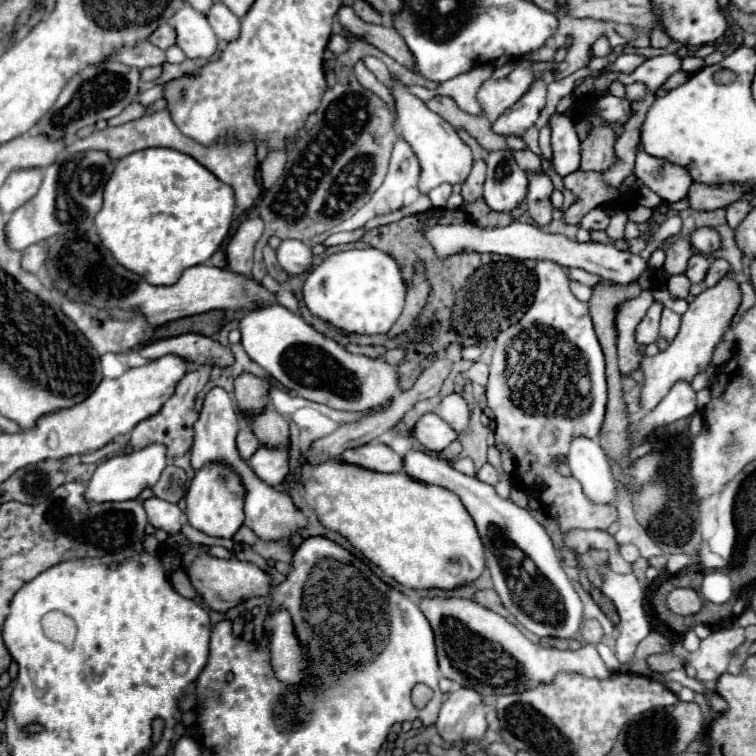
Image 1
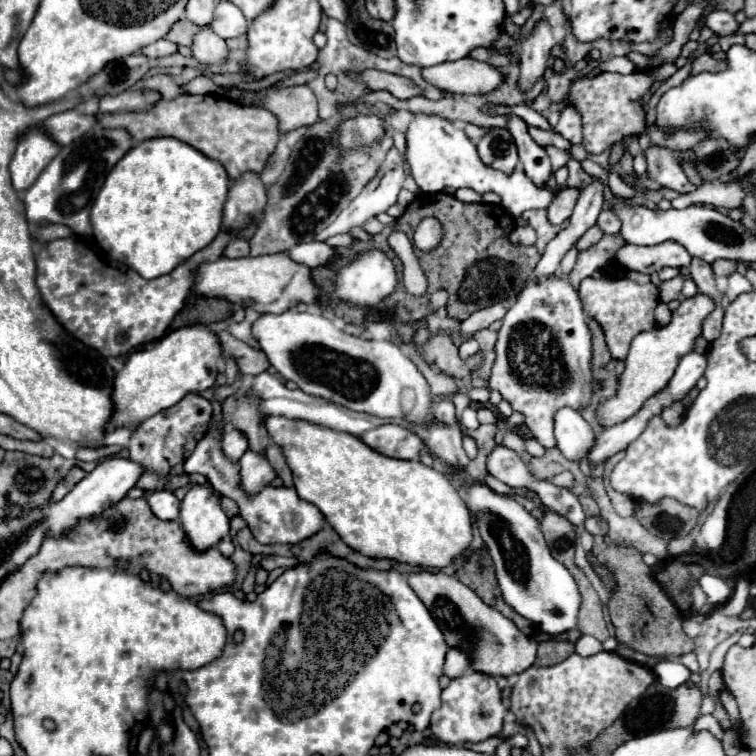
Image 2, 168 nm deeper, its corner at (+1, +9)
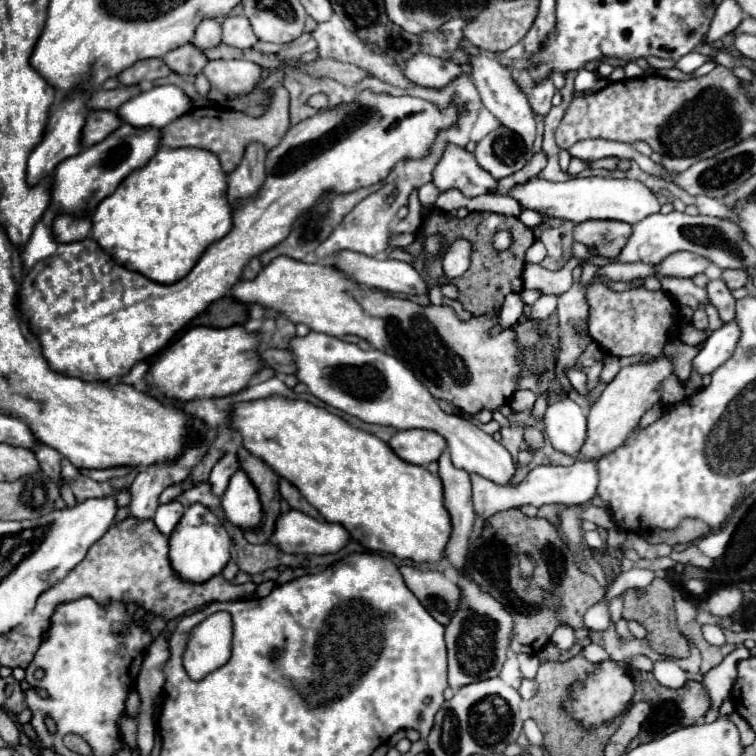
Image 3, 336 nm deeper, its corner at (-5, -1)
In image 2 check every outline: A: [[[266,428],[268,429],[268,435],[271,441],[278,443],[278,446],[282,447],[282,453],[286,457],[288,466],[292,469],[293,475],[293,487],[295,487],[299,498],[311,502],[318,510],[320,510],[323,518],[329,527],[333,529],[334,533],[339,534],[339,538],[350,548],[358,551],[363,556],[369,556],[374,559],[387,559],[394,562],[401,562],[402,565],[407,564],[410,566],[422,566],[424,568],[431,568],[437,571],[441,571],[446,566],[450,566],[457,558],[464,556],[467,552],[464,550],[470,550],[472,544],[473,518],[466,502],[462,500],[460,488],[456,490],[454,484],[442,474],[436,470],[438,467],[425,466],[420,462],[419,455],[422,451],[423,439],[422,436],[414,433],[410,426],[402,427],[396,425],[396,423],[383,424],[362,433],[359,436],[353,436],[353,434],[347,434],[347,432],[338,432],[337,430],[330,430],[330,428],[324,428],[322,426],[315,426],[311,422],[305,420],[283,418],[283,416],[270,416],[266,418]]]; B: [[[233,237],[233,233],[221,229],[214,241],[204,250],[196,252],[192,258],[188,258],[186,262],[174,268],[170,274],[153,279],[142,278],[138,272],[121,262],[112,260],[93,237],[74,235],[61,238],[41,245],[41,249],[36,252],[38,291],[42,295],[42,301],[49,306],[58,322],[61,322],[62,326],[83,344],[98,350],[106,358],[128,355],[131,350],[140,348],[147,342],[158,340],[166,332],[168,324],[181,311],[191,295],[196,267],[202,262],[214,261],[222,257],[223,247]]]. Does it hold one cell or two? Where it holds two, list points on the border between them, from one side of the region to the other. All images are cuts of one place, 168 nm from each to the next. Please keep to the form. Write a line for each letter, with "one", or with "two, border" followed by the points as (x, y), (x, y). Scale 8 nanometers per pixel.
A: two, border (359, 436), (358, 438), (371, 449), (375, 449), (389, 457), (418, 459)
B: one

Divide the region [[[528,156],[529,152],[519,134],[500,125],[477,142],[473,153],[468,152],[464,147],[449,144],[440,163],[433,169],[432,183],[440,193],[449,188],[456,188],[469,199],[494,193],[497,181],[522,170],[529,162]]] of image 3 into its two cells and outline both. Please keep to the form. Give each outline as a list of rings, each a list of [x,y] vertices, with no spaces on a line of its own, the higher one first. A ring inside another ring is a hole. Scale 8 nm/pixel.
[[[502,125],[477,142],[473,156],[496,181],[522,170],[529,162],[524,140]]]
[[[449,144],[440,163],[433,169],[432,183],[439,192],[458,189],[466,198],[494,193],[496,179],[481,168],[473,153],[463,147]]]

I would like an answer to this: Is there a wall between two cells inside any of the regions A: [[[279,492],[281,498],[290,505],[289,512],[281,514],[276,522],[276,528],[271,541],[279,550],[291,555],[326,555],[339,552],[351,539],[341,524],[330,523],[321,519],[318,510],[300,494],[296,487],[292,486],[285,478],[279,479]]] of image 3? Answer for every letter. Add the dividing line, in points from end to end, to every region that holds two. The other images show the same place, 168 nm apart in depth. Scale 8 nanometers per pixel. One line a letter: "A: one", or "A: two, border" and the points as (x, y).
A: two, border (291, 509), (302, 511), (305, 514), (320, 519)

